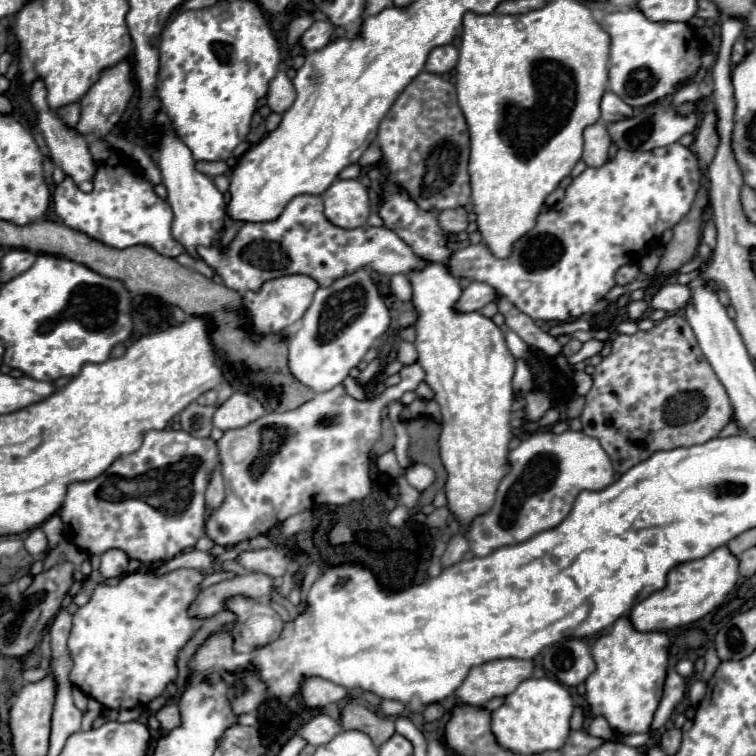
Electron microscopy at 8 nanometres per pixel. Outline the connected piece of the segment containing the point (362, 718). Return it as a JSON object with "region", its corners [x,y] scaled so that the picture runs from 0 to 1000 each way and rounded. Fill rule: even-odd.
{"region":[[[460,929],[450,944],[452,966],[476,966],[495,979],[495,987],[505,987],[524,966],[521,952],[505,950],[484,934]]]}

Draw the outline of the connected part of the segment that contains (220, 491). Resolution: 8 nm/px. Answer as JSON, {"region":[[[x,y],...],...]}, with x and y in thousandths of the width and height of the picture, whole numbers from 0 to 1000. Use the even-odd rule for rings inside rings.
{"region":[[[283,622],[280,624],[280,632],[278,632],[278,640],[275,640],[275,648],[272,648],[272,667],[286,675],[296,661],[296,638],[294,638],[294,627],[291,622]]]}

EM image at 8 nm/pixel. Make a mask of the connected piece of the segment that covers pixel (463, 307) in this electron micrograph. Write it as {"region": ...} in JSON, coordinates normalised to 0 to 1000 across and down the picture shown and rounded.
{"region":[[[624,373],[614,386],[611,394],[603,402],[606,413],[627,413],[635,410],[638,405],[643,405],[646,399],[651,399],[656,394],[656,384],[648,381],[648,376],[643,373]]]}

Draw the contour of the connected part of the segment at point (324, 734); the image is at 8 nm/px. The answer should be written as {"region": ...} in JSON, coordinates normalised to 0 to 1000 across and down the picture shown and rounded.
{"region":[[[421,944],[397,963],[397,974],[413,987],[426,987],[437,981],[447,968],[450,968],[450,958],[429,944]]]}

